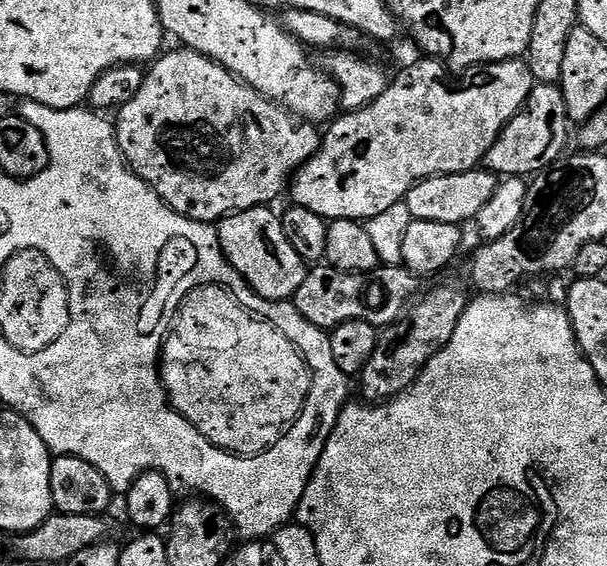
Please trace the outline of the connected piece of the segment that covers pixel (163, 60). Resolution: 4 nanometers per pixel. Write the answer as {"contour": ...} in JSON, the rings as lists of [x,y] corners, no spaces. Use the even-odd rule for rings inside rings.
{"contour":[[[176,49],[171,51],[170,54],[168,52],[162,53],[148,67],[143,80],[143,88],[139,88],[139,93],[135,96],[135,100],[131,100],[128,104],[122,106],[120,110],[116,111],[115,129],[117,132],[117,143],[129,169],[141,177],[176,214],[181,214],[184,218],[190,218],[196,222],[216,224],[222,218],[226,218],[228,214],[235,214],[239,210],[250,210],[256,206],[273,204],[273,201],[284,190],[286,193],[293,175],[297,173],[300,166],[307,160],[311,160],[311,156],[315,156],[315,152],[321,146],[322,131],[316,125],[298,121],[284,106],[277,105],[270,98],[264,98],[259,91],[253,90],[245,83],[240,82],[234,74],[227,72],[218,62],[213,62],[207,56],[203,56],[194,50]]]}

